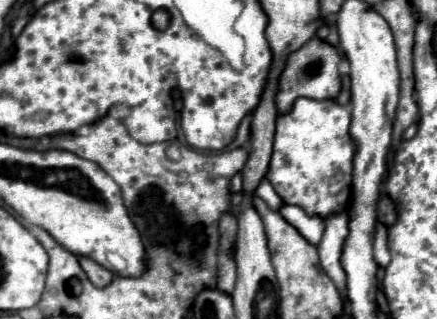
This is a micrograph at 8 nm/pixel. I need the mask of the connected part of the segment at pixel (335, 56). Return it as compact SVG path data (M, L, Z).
M313 37L299 51L291 53L287 57L285 69L281 71L279 81L277 81L277 95L275 95L277 113L279 115L289 113L295 99L299 99L299 97L309 97L309 99L317 99L317 101L335 99L341 91L341 75L339 75L341 59L343 59L341 51L335 45L331 45L319 37Z

